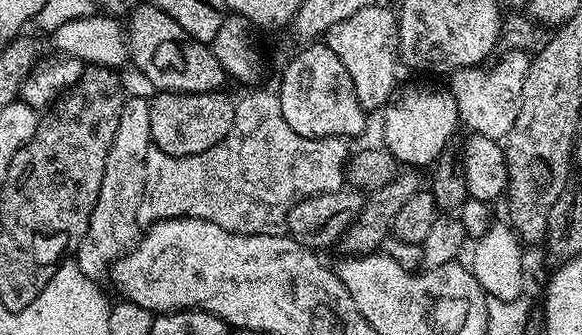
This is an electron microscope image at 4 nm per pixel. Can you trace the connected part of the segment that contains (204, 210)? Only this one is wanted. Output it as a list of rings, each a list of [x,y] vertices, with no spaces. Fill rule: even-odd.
[[[252,89],[252,94],[241,97],[235,103],[235,115],[233,116],[233,128],[229,128],[229,136],[225,136],[225,140],[221,140],[221,144],[213,144],[213,148],[209,148],[209,152],[201,152],[197,156],[169,156],[165,152],[154,148],[148,150],[147,159],[145,160],[145,188],[141,196],[141,208],[137,208],[137,220],[141,224],[150,224],[160,222],[161,220],[169,220],[170,218],[200,218],[201,220],[209,220],[213,224],[217,224],[221,228],[225,228],[234,234],[274,234],[280,228],[287,225],[287,212],[291,207],[296,206],[301,200],[312,198],[315,194],[324,194],[325,192],[333,192],[340,189],[345,182],[345,167],[349,161],[349,146],[346,138],[306,138],[297,132],[293,132],[293,128],[289,128],[289,124],[285,124],[285,116],[281,116],[281,104],[279,103],[278,93],[267,90]]]

